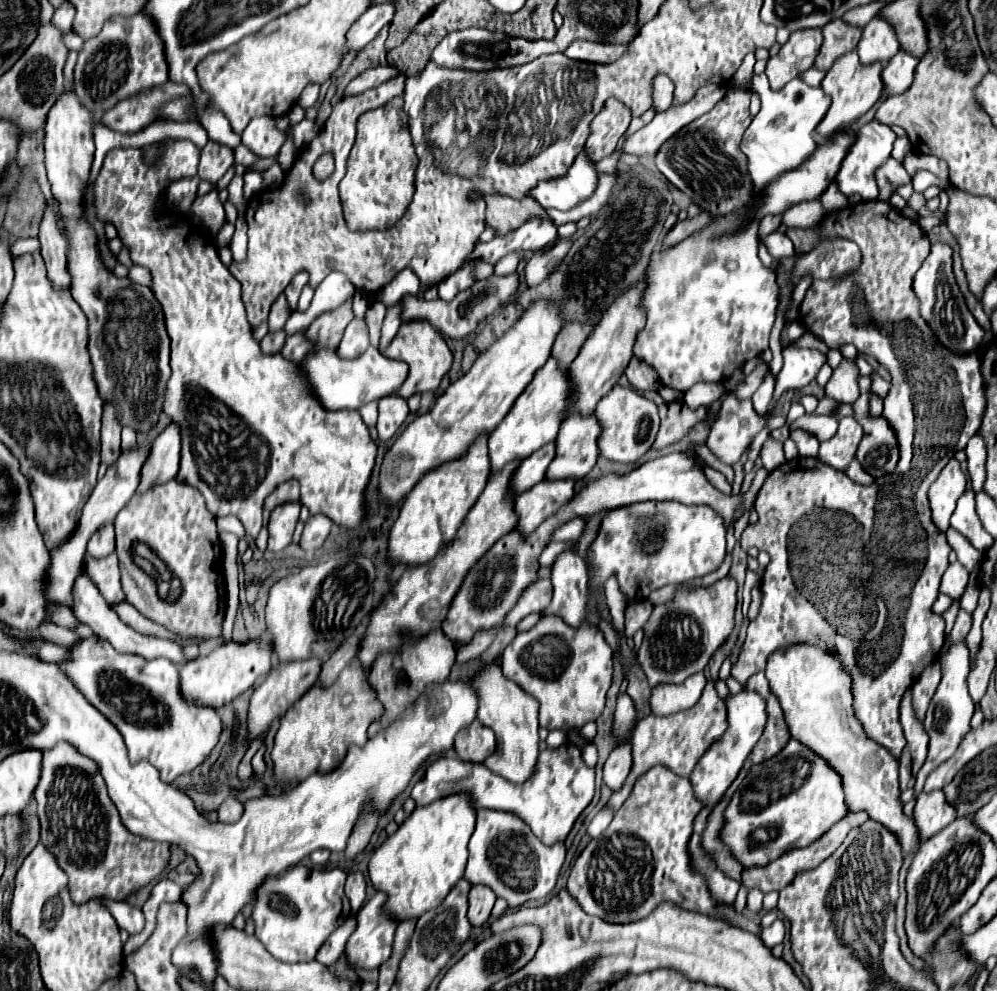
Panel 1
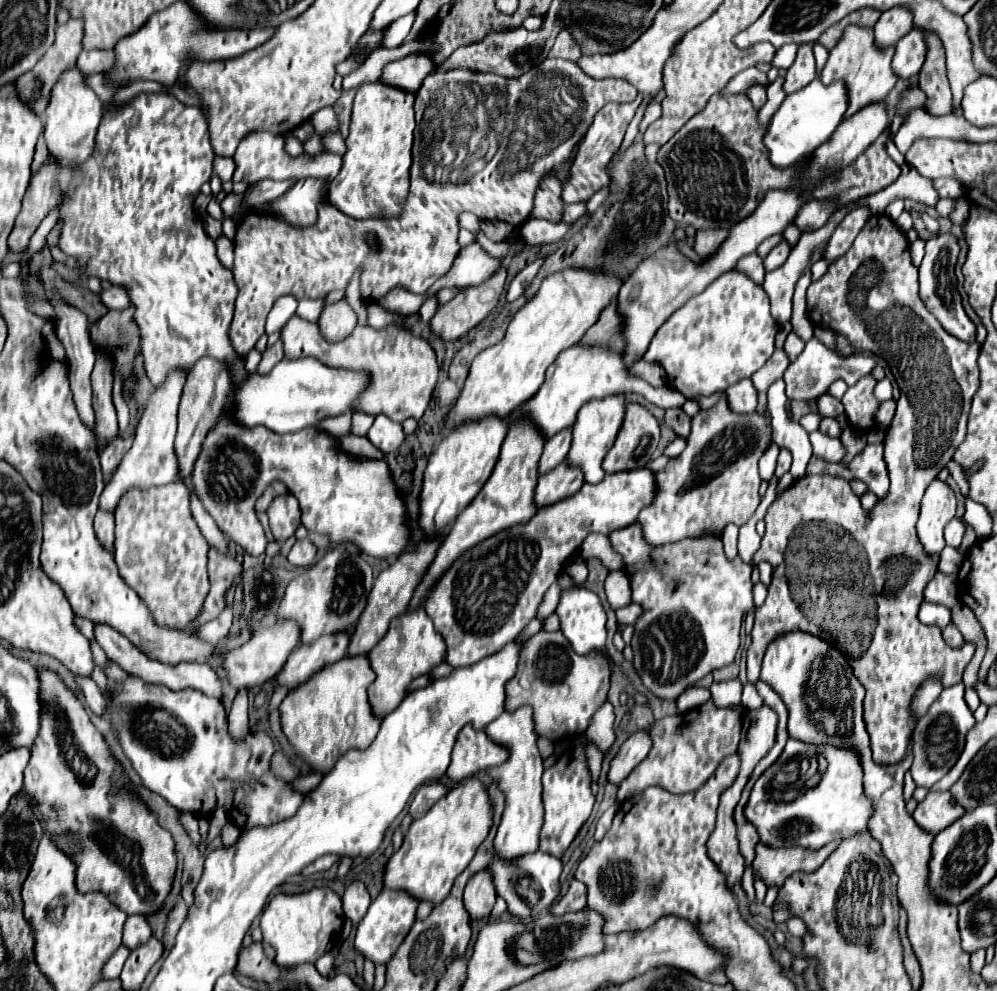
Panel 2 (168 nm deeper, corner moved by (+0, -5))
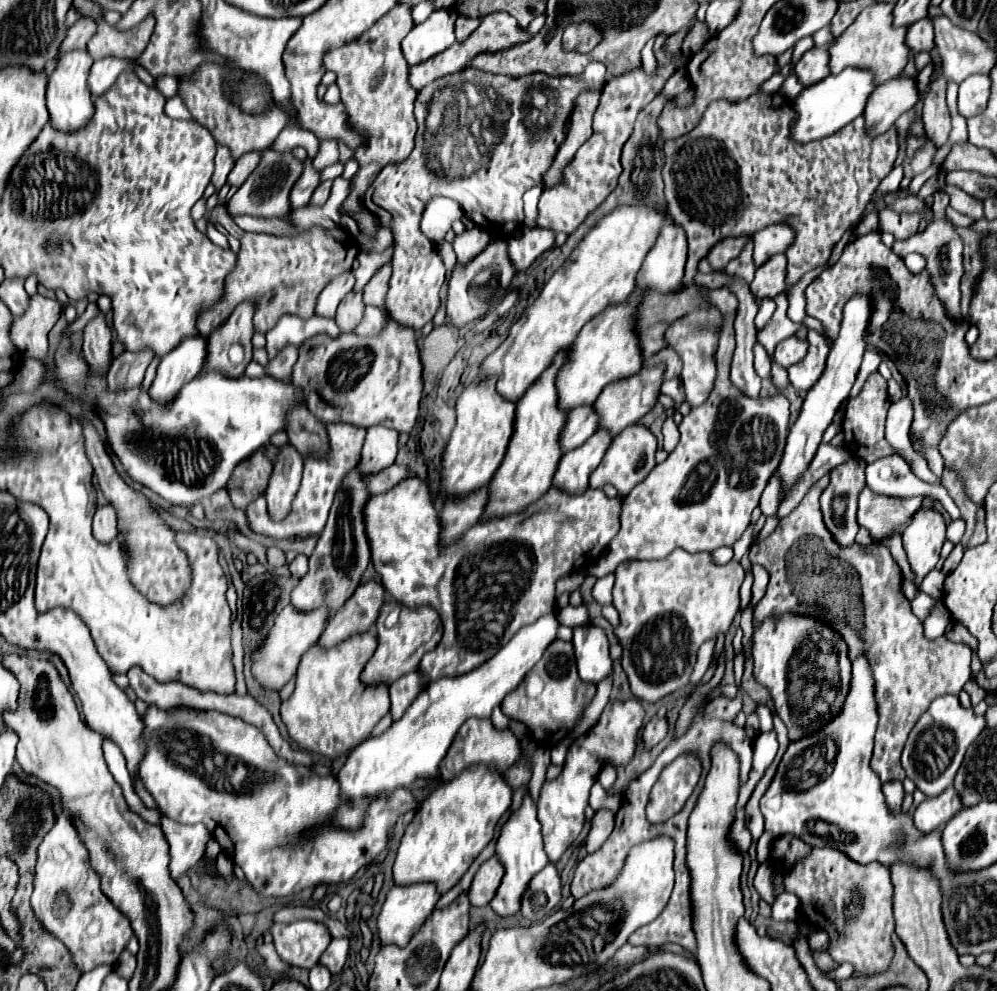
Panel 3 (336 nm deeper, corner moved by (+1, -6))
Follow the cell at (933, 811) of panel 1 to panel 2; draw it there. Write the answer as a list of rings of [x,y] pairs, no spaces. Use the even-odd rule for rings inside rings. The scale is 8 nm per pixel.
[[[930,791],[926,799],[918,803],[912,815],[924,831],[936,835],[948,825],[952,825],[956,819],[960,819],[964,815],[964,809],[958,803],[954,803],[948,791]]]

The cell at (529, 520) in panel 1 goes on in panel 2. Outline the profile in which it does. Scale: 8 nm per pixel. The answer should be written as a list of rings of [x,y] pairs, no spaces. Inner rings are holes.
[[[560,463],[550,473],[542,475],[538,479],[538,487],[534,491],[536,495],[536,507],[548,507],[556,501],[568,499],[570,495],[578,493],[578,489],[584,485],[584,475],[576,467],[568,467],[566,463]]]

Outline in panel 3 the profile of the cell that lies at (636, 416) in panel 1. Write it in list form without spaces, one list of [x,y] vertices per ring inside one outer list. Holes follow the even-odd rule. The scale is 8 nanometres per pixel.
[[[633,424],[625,428],[619,436],[615,436],[611,448],[607,450],[601,466],[591,474],[589,486],[591,488],[603,488],[605,484],[613,484],[621,496],[625,496],[629,490],[633,490],[645,476],[655,468],[655,450],[657,450],[657,440],[649,432],[649,428],[641,424]]]

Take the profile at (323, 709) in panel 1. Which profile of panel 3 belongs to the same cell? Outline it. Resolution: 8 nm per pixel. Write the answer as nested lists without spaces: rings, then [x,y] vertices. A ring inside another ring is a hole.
[[[361,632],[361,636],[353,636],[353,640],[345,640],[345,644],[337,644],[337,648],[317,648],[311,646],[299,664],[297,670],[297,688],[289,700],[281,704],[281,720],[287,726],[289,736],[307,752],[317,752],[325,758],[339,758],[349,748],[357,746],[373,726],[389,712],[389,688],[385,684],[377,684],[377,688],[365,688],[361,684],[361,670],[369,656],[373,656],[377,648],[375,632]]]

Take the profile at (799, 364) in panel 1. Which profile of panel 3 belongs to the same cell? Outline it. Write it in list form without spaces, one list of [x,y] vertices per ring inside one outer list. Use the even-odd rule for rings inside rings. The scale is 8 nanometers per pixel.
[[[809,330],[809,354],[799,362],[793,364],[787,374],[789,374],[789,382],[793,388],[797,390],[809,390],[821,376],[823,368],[825,368],[825,358],[827,358],[827,342],[825,338],[817,332],[817,330]]]

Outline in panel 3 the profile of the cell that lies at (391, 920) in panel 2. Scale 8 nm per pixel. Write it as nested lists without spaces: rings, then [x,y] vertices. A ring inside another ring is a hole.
[[[411,884],[411,886],[393,886],[387,894],[387,900],[381,908],[381,914],[377,916],[377,928],[379,928],[379,940],[383,946],[387,944],[397,944],[397,946],[405,946],[409,944],[409,940],[417,934],[417,930],[421,928],[421,924],[433,914],[437,900],[441,898],[441,894],[437,892],[435,884]]]

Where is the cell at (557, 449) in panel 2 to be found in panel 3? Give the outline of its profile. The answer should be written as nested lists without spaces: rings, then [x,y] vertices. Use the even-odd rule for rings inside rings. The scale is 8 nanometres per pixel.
[[[577,406],[569,412],[567,424],[561,432],[561,448],[563,452],[569,452],[577,446],[581,446],[589,436],[597,432],[597,416],[593,412],[593,406]]]

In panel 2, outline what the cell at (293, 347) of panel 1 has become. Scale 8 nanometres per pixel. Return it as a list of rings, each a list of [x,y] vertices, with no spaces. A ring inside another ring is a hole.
[[[294,315],[286,327],[282,329],[284,353],[288,359],[300,357],[316,357],[318,361],[330,367],[348,367],[348,369],[364,369],[370,373],[372,381],[366,393],[358,399],[358,411],[366,411],[370,415],[384,413],[392,421],[402,423],[408,417],[420,419],[432,401],[432,393],[438,381],[438,361],[436,353],[430,347],[428,339],[414,335],[410,329],[354,329],[346,341],[330,343],[320,335],[316,323],[300,319]]]

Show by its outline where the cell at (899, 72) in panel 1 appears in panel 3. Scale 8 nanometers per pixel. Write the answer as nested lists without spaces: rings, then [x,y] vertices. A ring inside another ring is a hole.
[[[929,16],[917,20],[915,24],[909,26],[907,30],[907,46],[911,48],[911,52],[931,52],[935,42],[933,42],[933,22]]]

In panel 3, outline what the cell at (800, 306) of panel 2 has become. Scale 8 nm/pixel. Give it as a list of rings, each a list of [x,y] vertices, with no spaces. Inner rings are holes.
[[[759,92],[737,104],[729,104],[725,100],[713,102],[693,132],[665,142],[663,180],[667,214],[677,226],[685,228],[689,240],[683,286],[693,282],[697,264],[707,258],[709,248],[719,240],[729,236],[753,236],[755,232],[781,222],[795,230],[795,240],[785,250],[787,284],[793,288],[807,270],[827,264],[833,246],[863,218],[865,204],[873,198],[877,184],[893,170],[899,152],[895,126],[871,138],[865,130],[863,116],[859,116],[841,128],[841,132],[835,132],[825,140],[793,144],[793,140],[789,140],[789,124],[793,124],[793,102],[779,92]]]

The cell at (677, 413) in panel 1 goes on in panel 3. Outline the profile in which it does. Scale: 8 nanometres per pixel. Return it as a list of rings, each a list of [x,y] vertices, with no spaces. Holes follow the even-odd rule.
[[[667,418],[662,426],[663,434],[663,448],[667,452],[671,452],[677,446],[679,442],[680,433],[677,432],[677,424],[674,422],[673,418]]]

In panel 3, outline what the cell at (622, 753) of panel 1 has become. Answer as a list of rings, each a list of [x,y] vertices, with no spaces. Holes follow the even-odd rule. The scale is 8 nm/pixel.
[[[653,718],[651,722],[647,722],[645,724],[645,728],[643,728],[643,742],[647,744],[647,746],[655,746],[655,744],[659,744],[665,736],[667,736],[667,732],[669,732],[669,724],[667,724],[667,718]]]

